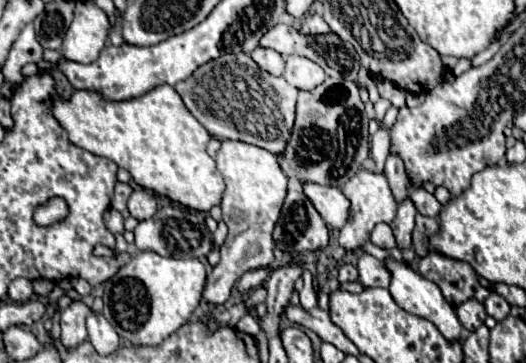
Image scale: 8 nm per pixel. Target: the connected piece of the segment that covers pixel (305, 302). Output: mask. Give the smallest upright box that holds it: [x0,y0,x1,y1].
[299,271,317,309]

